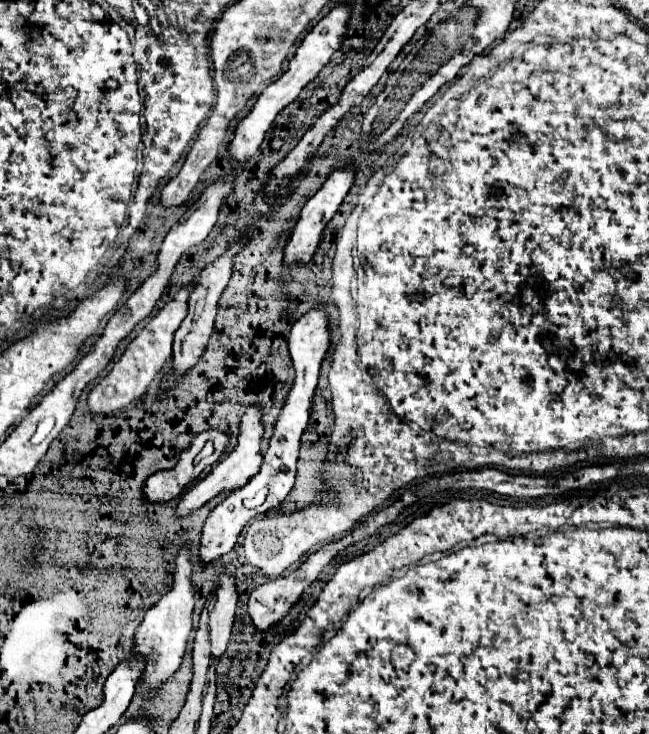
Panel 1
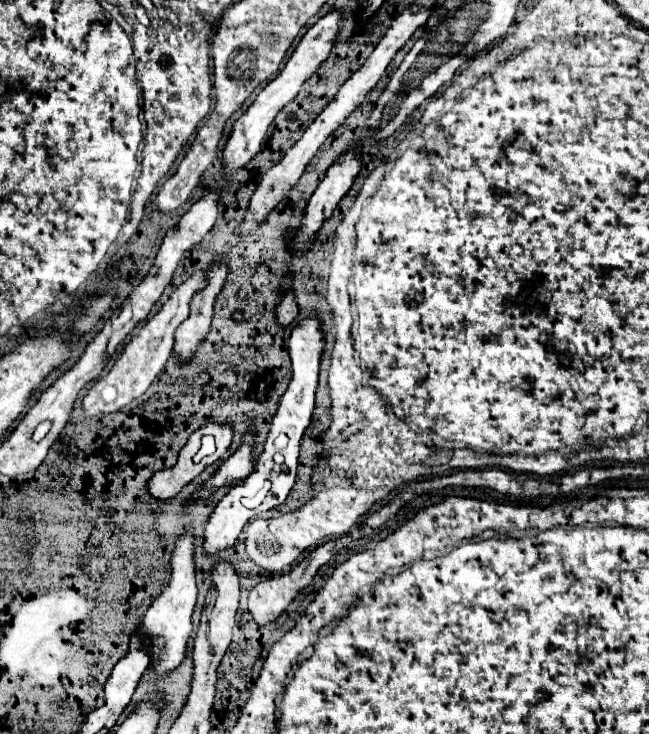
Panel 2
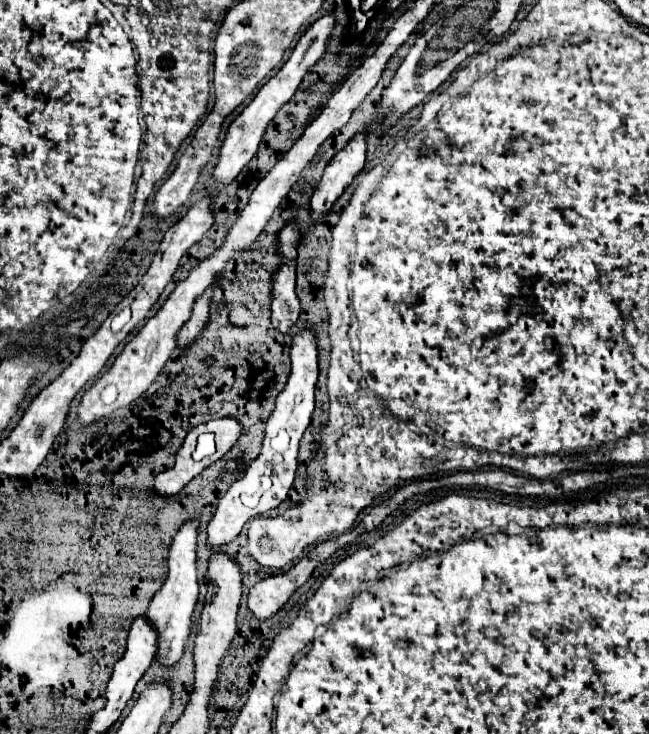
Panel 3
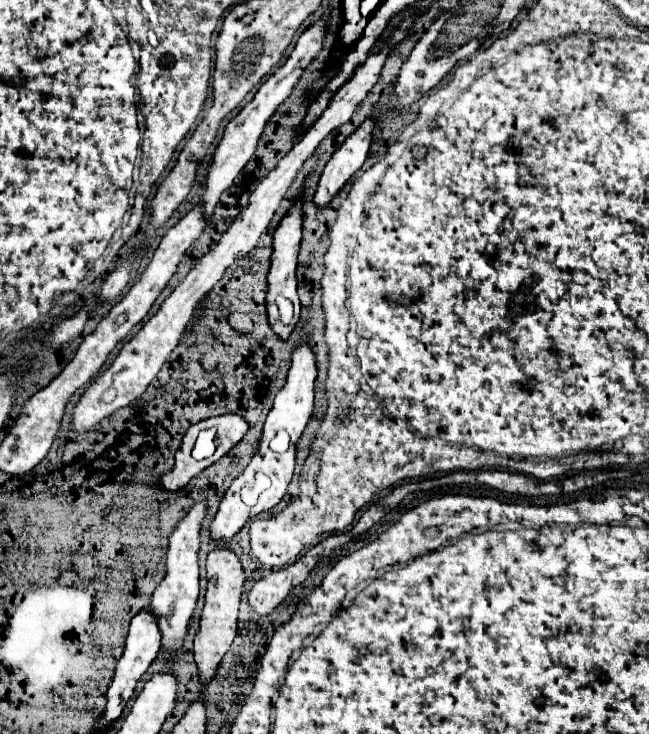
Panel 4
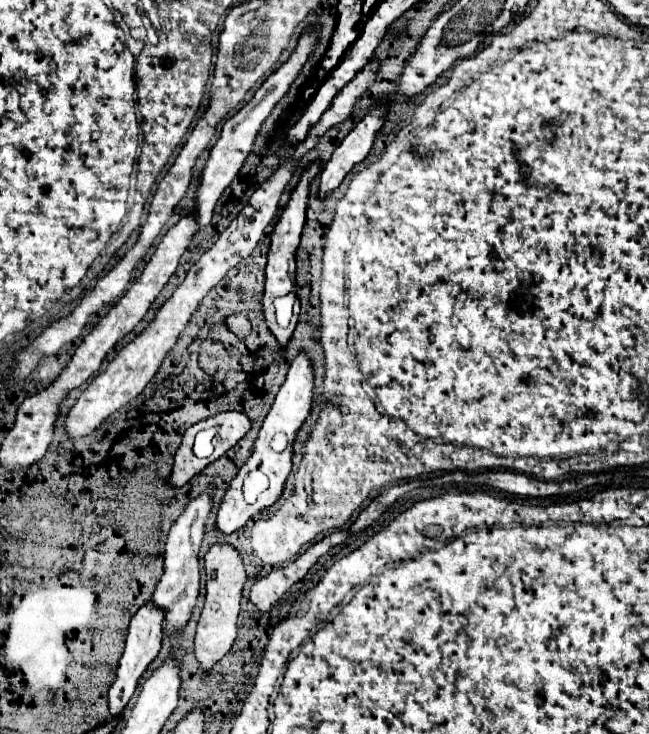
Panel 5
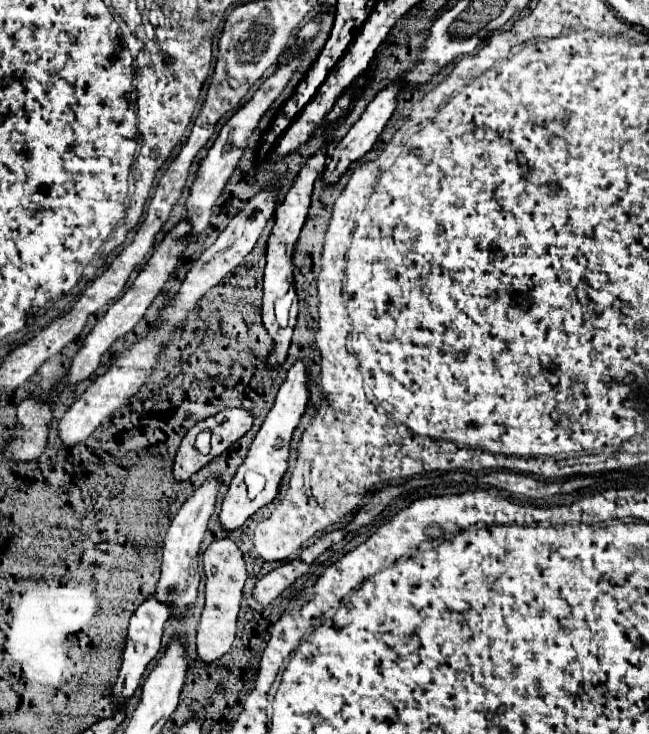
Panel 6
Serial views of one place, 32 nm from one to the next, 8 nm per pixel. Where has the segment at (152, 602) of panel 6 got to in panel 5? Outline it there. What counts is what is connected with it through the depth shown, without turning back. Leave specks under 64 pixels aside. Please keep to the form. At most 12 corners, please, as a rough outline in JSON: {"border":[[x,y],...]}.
{"border":[[154,602],[130,620],[116,682],[108,690],[116,716],[160,652],[166,614]]}

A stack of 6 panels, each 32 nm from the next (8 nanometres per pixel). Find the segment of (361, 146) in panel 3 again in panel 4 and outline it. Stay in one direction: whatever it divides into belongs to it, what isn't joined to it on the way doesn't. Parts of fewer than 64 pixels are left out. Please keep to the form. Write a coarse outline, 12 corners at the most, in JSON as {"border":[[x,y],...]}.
{"border":[[366,118],[328,160],[314,202],[326,206],[364,164],[376,118]]}

